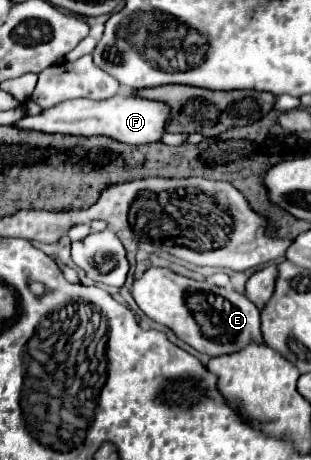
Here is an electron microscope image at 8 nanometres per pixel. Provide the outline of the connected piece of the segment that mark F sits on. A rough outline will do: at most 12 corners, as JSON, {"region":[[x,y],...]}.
{"region":[[66,100],[18,122],[40,132],[160,142],[164,102]]}

